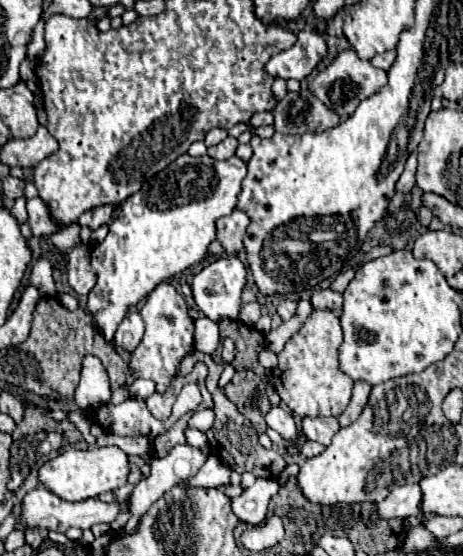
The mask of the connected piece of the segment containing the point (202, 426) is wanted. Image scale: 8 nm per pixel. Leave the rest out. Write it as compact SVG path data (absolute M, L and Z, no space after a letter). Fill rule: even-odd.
M198 410L188 420L188 428L196 428L200 432L208 432L212 422L214 422L214 412L212 410Z

